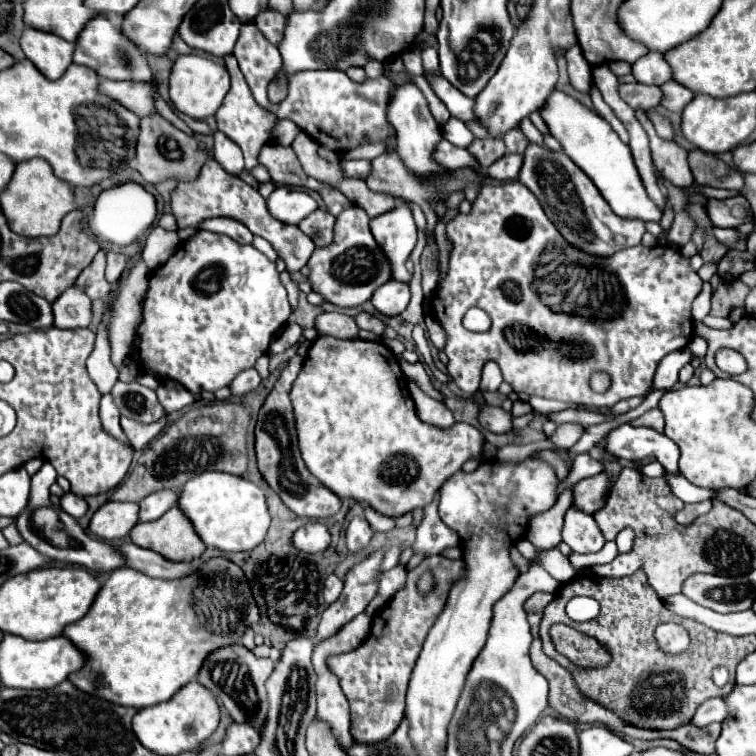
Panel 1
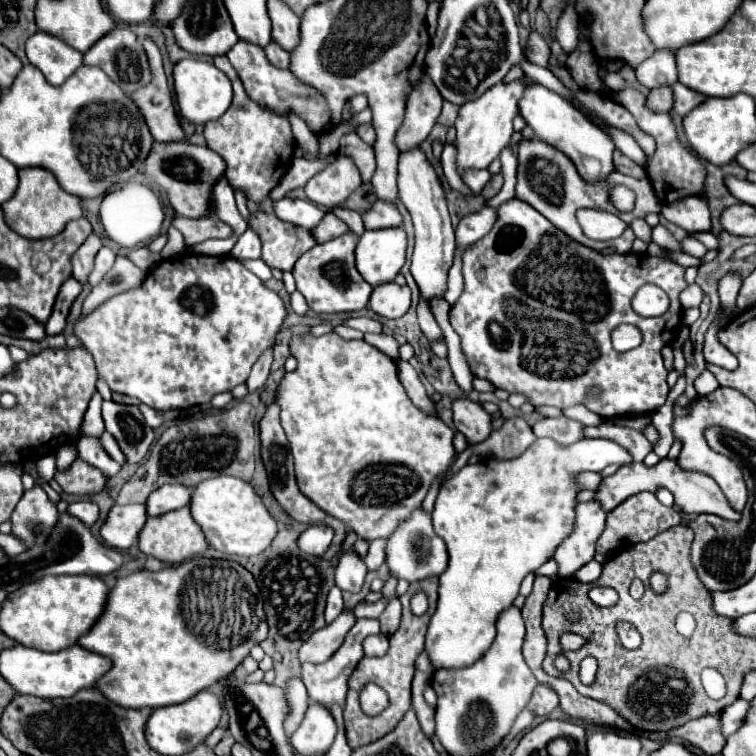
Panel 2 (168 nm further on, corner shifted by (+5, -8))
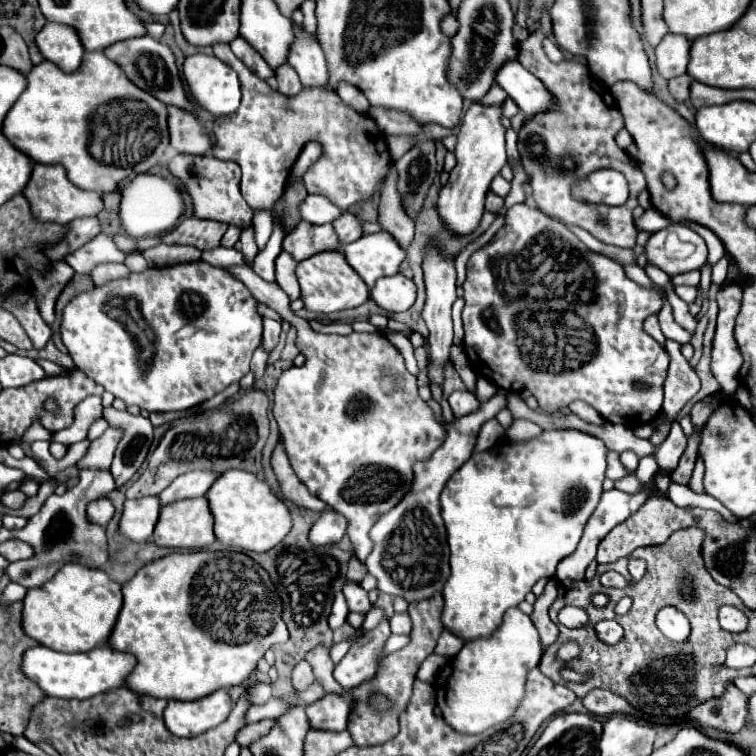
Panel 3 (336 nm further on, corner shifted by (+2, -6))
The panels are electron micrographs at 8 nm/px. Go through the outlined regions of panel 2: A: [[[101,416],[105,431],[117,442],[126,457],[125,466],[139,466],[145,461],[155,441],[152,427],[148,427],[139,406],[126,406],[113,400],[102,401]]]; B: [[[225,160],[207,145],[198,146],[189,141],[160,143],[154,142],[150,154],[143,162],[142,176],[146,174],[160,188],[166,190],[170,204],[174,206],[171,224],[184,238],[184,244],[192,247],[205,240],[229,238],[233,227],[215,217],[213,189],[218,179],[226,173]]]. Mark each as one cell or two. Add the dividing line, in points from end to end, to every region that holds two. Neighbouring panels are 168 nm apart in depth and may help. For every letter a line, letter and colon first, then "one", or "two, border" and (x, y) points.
A: one
B: two, border (174, 214), (193, 218), (214, 215)

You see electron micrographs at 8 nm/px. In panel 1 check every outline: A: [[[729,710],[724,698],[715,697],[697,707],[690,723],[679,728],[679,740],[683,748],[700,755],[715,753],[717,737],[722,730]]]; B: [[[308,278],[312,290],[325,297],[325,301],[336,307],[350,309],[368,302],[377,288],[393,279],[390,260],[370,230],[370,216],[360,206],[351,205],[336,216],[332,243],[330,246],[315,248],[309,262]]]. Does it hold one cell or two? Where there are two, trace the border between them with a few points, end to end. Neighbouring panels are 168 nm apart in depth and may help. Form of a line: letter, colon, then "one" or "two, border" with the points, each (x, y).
A: two, border (721, 723), (713, 721), (700, 727), (690, 724)
B: one

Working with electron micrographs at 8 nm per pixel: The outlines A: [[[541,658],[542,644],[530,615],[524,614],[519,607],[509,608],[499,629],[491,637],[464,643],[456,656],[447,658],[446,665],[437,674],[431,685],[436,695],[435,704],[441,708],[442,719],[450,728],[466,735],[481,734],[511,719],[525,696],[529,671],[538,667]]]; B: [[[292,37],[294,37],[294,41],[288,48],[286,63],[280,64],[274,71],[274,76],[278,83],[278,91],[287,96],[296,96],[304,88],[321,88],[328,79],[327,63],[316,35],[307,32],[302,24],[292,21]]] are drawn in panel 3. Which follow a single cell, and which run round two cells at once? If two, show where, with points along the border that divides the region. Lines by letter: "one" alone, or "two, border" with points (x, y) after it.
A: one
B: two, border (286, 63), (296, 71), (304, 87)

